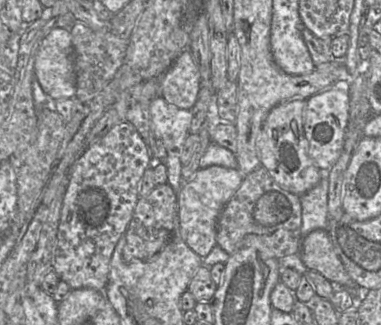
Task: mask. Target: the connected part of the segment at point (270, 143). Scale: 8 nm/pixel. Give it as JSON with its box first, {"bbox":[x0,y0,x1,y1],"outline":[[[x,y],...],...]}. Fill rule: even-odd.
{"bbox":[256,99,329,196],"outline":[[[300,99],[275,106],[263,123],[256,141],[258,157],[264,169],[276,180],[277,183],[298,196],[305,194],[315,187],[322,179],[324,172],[329,171],[321,170],[308,155],[308,143],[305,137],[302,119],[305,105],[306,100]]]}

